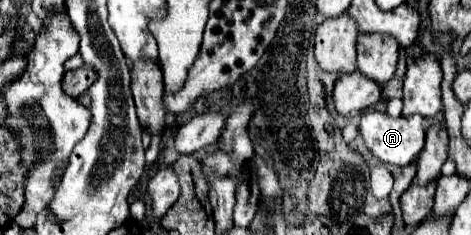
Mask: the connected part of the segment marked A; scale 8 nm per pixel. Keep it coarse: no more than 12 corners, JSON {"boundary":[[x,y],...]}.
{"boundary":[[369,109],[361,135],[389,165],[409,165],[425,145],[423,117]]}

